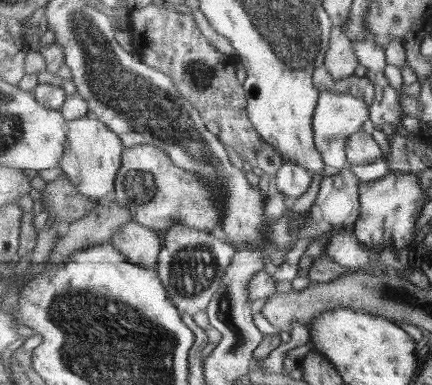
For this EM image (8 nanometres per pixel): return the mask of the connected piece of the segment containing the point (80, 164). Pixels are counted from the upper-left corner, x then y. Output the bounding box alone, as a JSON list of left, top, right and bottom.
[61,113,126,201]

